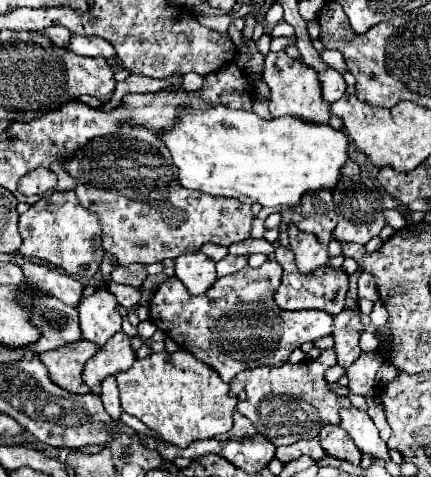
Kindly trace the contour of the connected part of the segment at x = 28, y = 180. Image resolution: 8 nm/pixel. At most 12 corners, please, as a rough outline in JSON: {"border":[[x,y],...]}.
{"border":[[37,167],[21,177],[17,191],[45,195],[57,185],[53,171]]}

